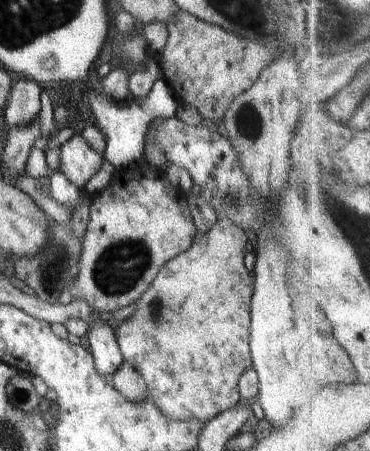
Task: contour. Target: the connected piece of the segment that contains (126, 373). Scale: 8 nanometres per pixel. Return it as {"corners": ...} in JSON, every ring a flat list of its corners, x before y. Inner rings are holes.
{"corners":[[123,361,121,366,109,377,110,384,128,401,140,403,147,399,145,379,133,368,132,364]]}

